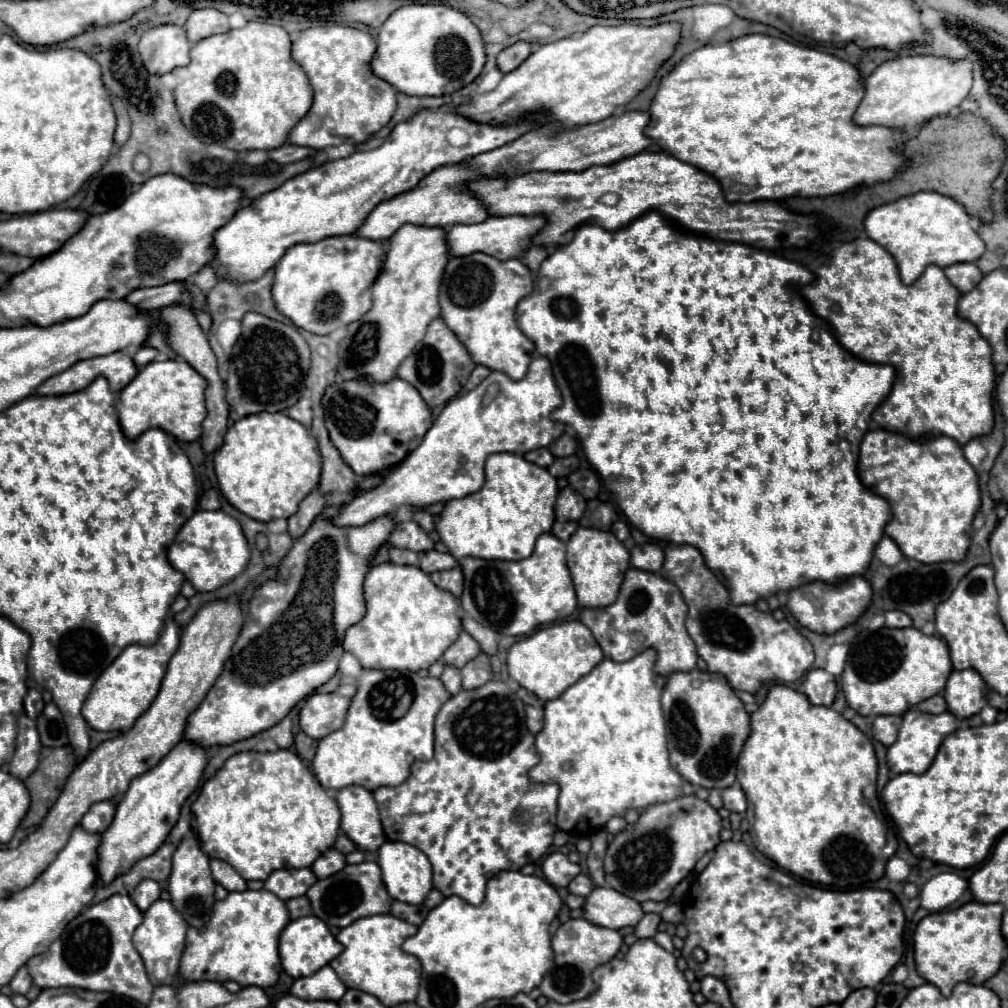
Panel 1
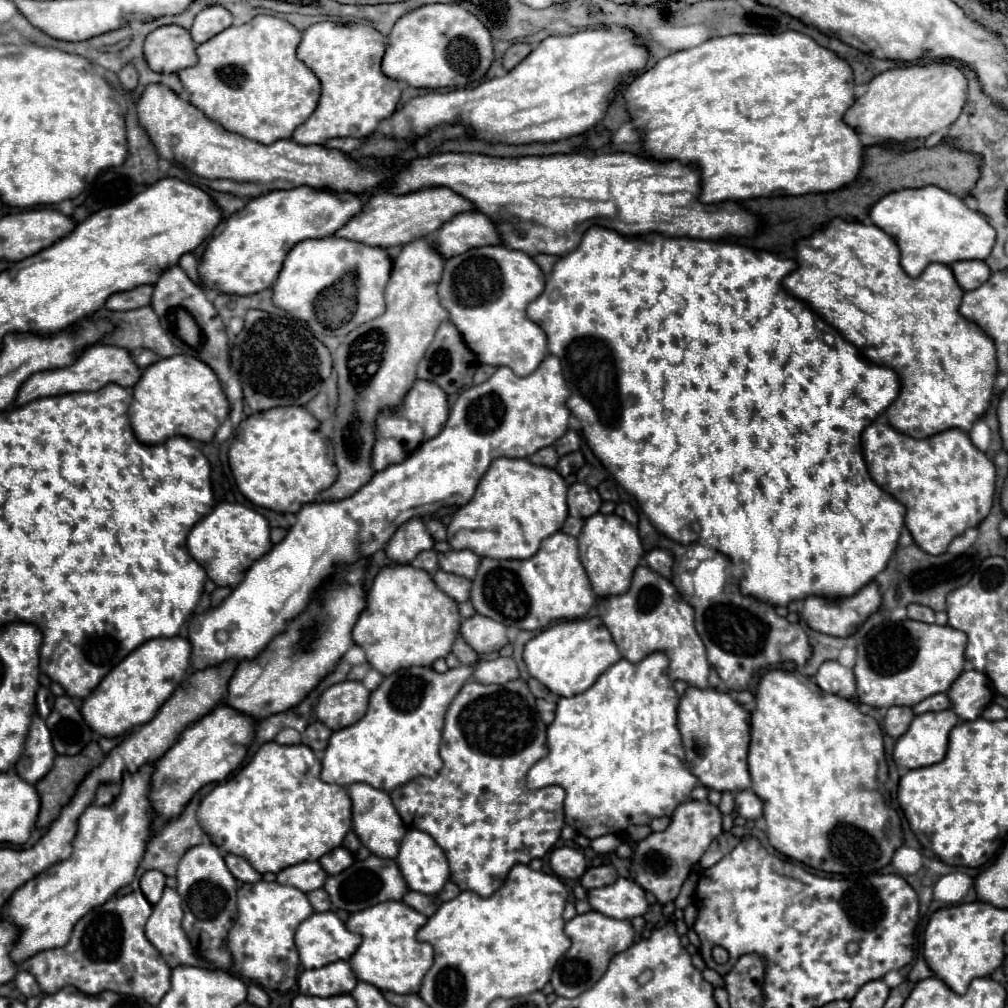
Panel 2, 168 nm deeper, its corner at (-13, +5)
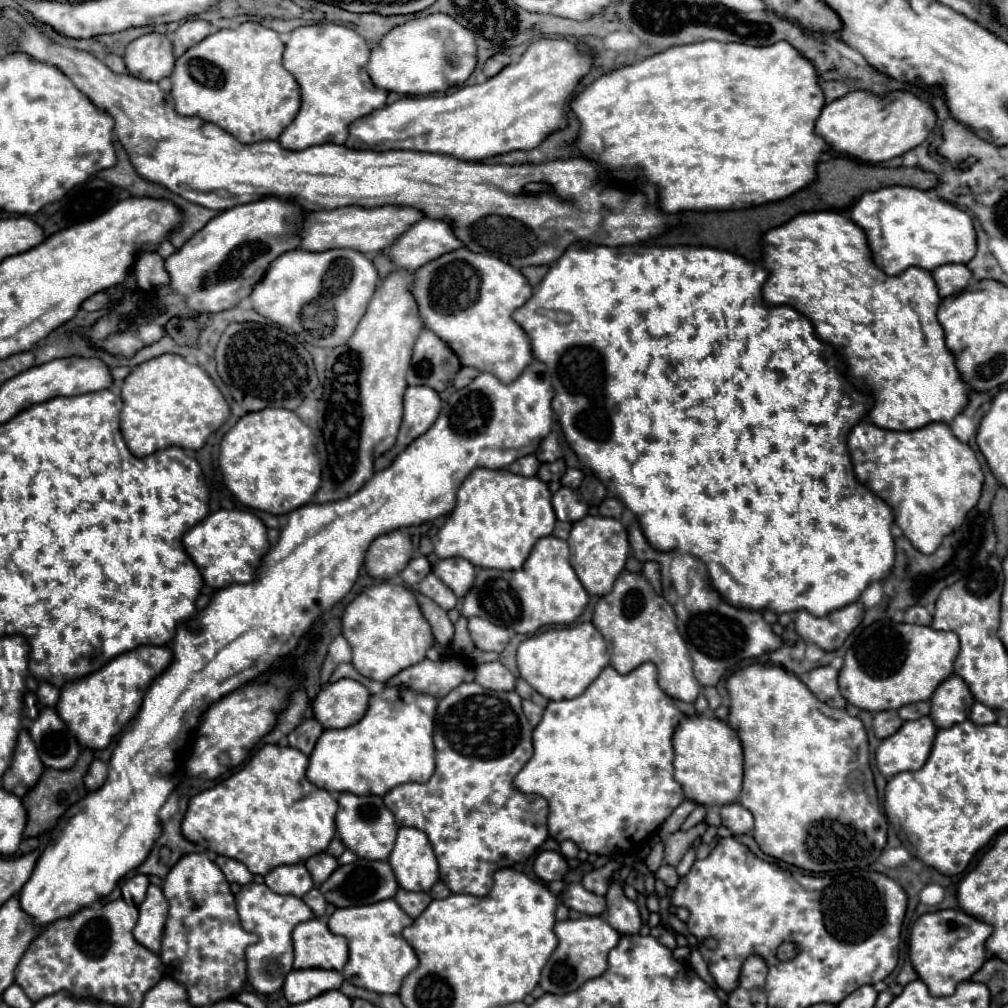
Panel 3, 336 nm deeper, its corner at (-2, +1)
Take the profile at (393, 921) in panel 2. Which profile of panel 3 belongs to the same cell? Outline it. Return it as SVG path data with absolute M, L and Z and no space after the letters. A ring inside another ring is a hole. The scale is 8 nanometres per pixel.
M393 899L379 901L375 905L337 909L327 919L327 925L331 933L343 935L349 941L349 961L343 967L343 977L351 985L375 993L387 993L387 995L399 993L403 979L419 965L415 951L407 941L403 941L401 935L401 931L411 923L413 919Z

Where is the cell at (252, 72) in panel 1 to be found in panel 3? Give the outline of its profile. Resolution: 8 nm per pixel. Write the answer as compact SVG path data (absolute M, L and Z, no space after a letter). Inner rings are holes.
M247 21L237 29L221 29L187 49L171 73L171 95L179 115L195 115L219 125L241 143L277 139L301 107L301 89L281 63L279 33Z

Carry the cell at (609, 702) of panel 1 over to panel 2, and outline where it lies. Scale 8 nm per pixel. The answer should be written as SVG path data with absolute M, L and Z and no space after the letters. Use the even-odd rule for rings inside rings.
M650 653L640 663L620 659L584 693L562 697L558 701L556 719L548 727L548 755L530 767L526 783L530 789L560 785L566 791L564 821L580 835L596 839L600 835L620 835L630 825L648 825L654 817L672 815L674 809L686 803L696 787L696 777L690 773L680 731L676 725L678 695L668 679L666 653Z

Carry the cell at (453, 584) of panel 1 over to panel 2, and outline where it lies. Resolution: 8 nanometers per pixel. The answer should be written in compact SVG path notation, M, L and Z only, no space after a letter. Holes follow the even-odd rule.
M438 569L436 575L434 575L434 583L438 585L438 589L442 593L446 593L456 603L462 603L462 601L470 599L470 585L472 583L466 577L458 577L454 573L446 573L446 571Z

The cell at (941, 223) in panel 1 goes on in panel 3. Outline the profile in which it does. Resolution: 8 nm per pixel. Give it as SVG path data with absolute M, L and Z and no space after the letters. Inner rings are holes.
M883 187L865 193L851 209L851 219L865 231L873 259L887 275L901 275L913 265L933 271L945 263L969 263L977 251L971 217L915 187Z

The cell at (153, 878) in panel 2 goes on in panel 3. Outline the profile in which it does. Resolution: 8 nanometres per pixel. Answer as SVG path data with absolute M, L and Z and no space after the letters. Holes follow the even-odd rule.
M144 874L133 875L133 877L126 879L122 885L122 889L129 889L135 905L141 905L145 901L147 887L149 887L149 879Z

